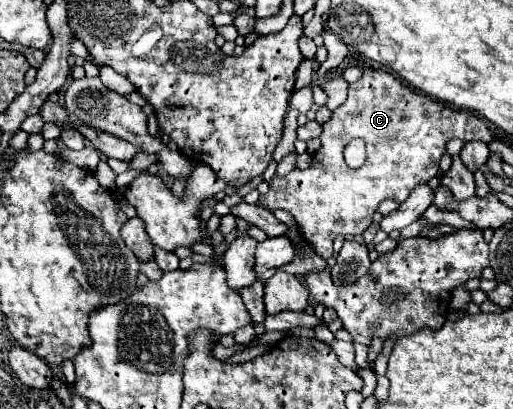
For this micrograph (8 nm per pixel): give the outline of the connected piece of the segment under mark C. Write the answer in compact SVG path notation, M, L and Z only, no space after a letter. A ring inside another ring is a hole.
M367 66L361 70L363 76L349 84L347 100L323 124L319 136L321 148L313 154L313 164L307 170L294 168L283 178L273 178L269 182L269 194L259 198L259 204L269 210L283 208L293 214L305 240L325 260L333 254L333 238L337 234L357 236L371 226L379 202L395 200L401 204L417 184L431 180L453 138L461 138L463 142L481 140L487 144L495 140L485 122L471 112L449 108L405 86L383 68ZM353 138L365 140L367 158L371 158L371 162L365 162L357 170L343 162L343 148Z

